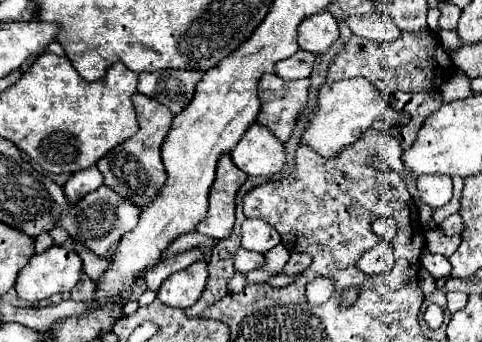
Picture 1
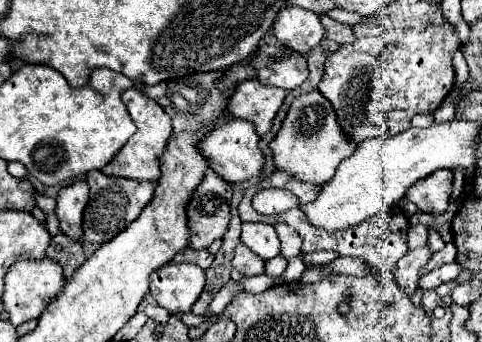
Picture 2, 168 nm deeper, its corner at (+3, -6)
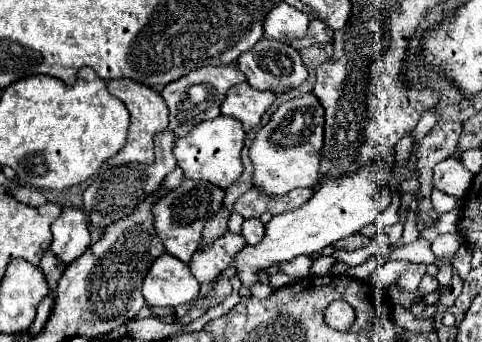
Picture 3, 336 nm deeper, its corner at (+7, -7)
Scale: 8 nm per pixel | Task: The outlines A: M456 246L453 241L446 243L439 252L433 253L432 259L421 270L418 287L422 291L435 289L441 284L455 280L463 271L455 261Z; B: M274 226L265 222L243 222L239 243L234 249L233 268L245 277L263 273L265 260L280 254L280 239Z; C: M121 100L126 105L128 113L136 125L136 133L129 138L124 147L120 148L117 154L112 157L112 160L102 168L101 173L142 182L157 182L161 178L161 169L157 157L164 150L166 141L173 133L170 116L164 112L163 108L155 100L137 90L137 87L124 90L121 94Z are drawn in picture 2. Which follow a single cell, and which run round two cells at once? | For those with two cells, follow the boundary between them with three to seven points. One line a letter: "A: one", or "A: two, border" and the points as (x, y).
A: two, border (454, 261), (434, 267), (421, 275)
B: two, border (239, 243), (243, 243), (254, 253), (265, 259)
C: one

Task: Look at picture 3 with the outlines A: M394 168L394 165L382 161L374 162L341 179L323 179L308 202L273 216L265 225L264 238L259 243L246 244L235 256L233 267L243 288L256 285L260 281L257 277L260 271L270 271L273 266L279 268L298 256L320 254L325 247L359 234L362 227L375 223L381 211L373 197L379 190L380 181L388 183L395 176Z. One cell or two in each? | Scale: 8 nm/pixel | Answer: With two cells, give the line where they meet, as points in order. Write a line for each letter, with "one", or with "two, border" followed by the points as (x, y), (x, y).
A: one

